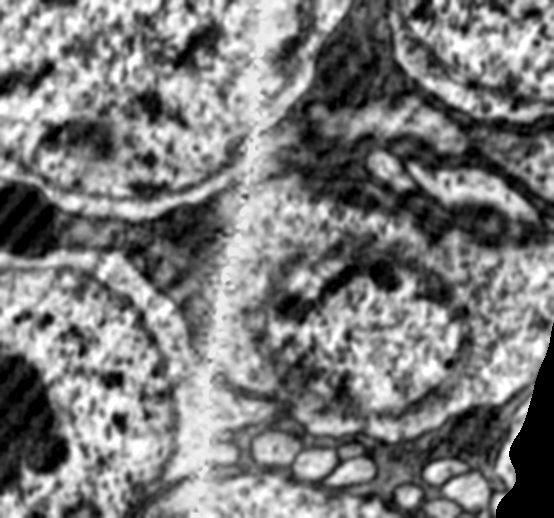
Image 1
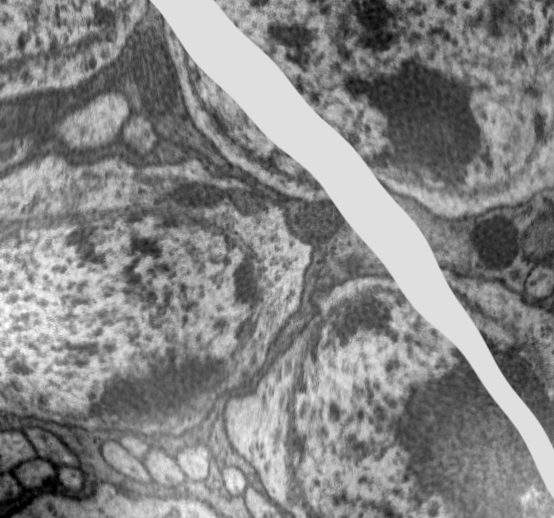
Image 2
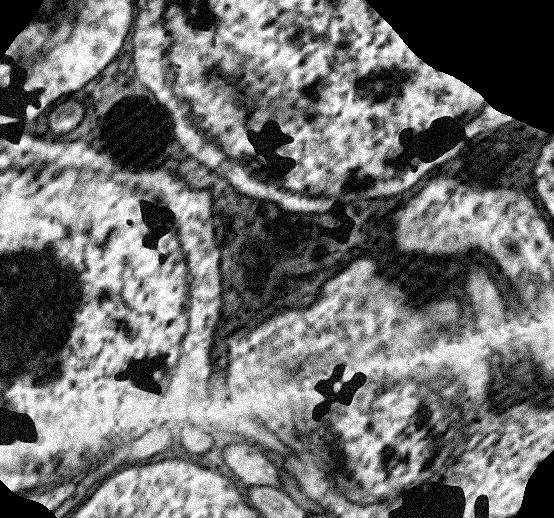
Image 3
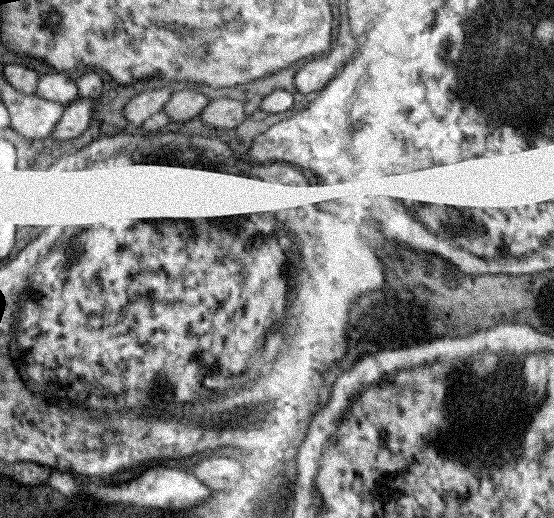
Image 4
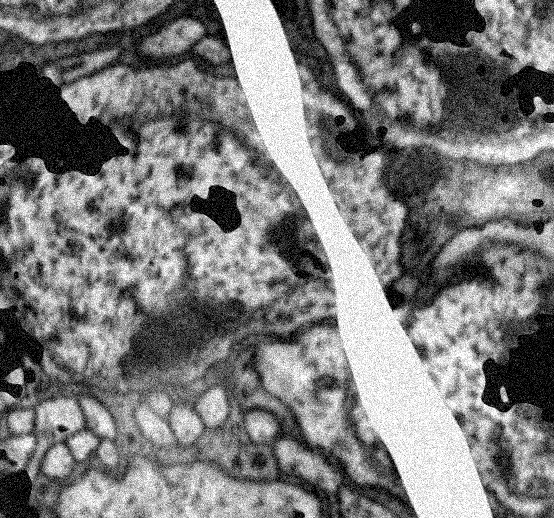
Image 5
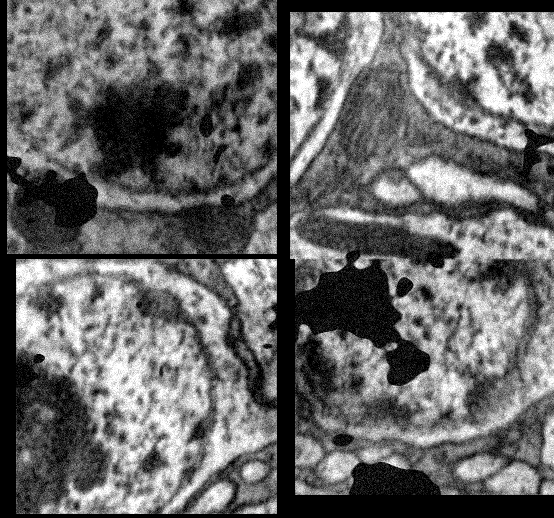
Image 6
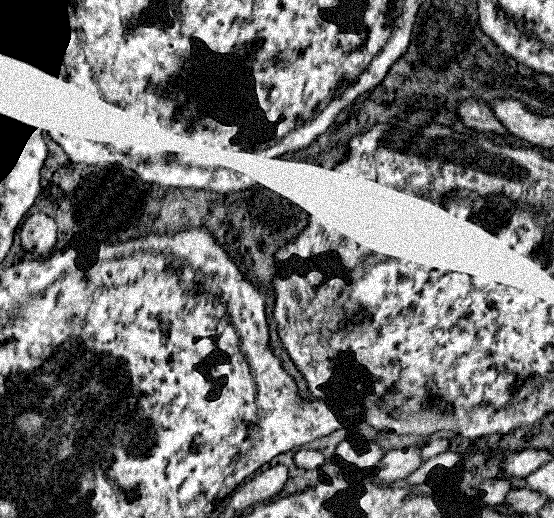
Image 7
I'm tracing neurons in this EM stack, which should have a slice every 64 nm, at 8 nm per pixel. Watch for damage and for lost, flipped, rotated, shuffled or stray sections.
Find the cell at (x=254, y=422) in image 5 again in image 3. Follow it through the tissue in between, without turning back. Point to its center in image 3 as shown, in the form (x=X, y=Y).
(x=196, y=442)

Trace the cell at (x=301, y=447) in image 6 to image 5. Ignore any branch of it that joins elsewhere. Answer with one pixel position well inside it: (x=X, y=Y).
(x=213, y=407)

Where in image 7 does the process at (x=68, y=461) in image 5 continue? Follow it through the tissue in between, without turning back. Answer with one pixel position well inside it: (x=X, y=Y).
(x=553, y=516)

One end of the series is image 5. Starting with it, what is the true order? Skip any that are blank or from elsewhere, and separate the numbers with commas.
5, 2, 4, 6, 7, 1, 3

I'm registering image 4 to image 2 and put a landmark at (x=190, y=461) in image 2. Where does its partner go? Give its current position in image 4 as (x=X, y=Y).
(x=224, y=113)

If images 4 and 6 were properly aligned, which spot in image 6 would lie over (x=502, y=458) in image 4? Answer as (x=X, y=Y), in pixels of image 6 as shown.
(x=117, y=91)

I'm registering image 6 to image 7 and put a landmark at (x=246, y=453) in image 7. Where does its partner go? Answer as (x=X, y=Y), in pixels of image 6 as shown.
(x=201, y=464)

